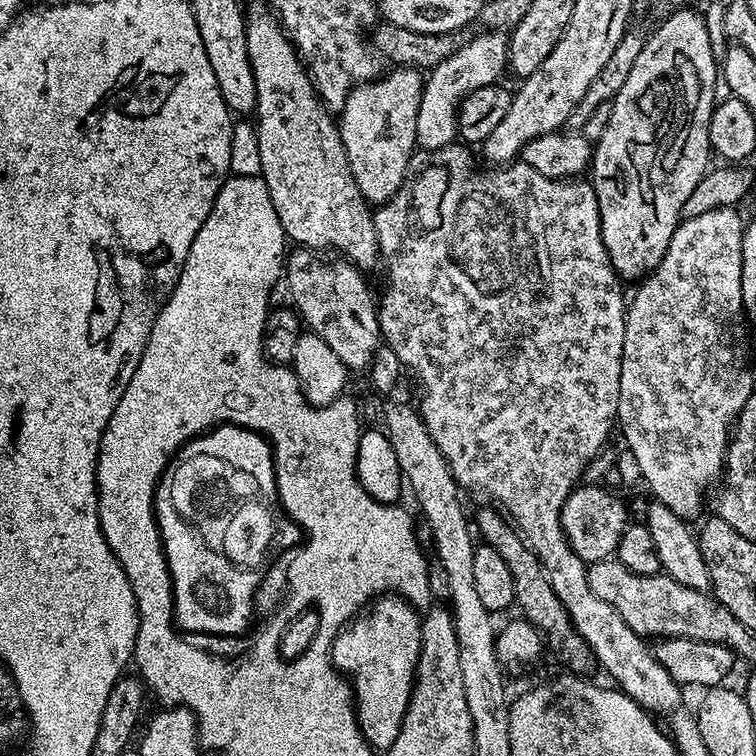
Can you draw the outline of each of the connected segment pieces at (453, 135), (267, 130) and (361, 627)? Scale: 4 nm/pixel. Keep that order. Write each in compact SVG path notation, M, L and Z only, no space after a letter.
M480 30L477 36L461 43L445 60L438 62L427 73L423 81L421 105L418 106L416 143L422 149L437 148L443 150L453 143L458 136L458 114L460 104L474 90L497 83L496 76L508 66L508 37L504 30Z
M249 7L246 23L246 46L256 87L254 124L261 154L259 175L270 190L285 237L293 245L313 250L333 248L333 253L342 254L361 270L377 267L380 251L373 209L351 172L339 123L317 96L315 83L279 19L267 7Z
M385 594L363 614L337 632L332 641L332 662L350 681L354 689L356 720L364 732L364 739L377 750L387 750L398 738L398 730L404 721L412 687L416 685L416 667L420 657L420 622L422 616L403 596Z

